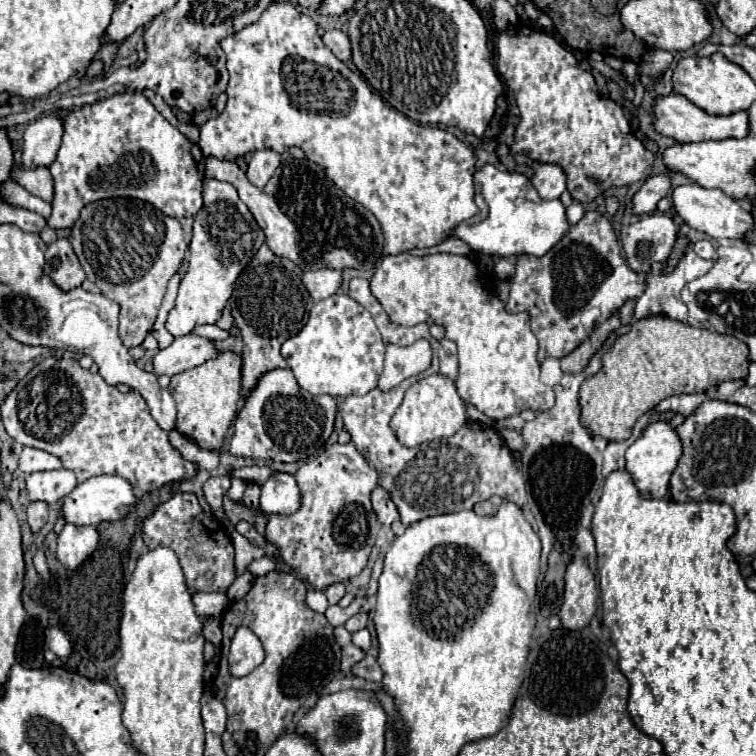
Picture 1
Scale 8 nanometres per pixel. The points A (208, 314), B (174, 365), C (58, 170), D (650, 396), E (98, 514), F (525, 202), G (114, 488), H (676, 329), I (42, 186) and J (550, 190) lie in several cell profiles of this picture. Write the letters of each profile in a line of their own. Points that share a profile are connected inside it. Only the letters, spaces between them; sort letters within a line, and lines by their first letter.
A
B
C
D H
E G
F
I
J

